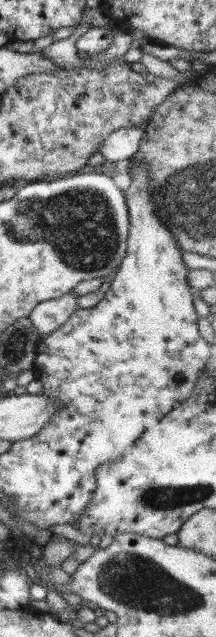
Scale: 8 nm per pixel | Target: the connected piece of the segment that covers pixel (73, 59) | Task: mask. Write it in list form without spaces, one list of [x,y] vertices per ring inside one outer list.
[[[80,20],[79,24],[72,30],[72,34],[67,38],[53,41],[47,47],[41,49],[41,56],[57,64],[57,68],[73,69],[79,64],[83,64],[84,59],[79,58],[75,48],[75,41],[90,28],[90,24]]]

